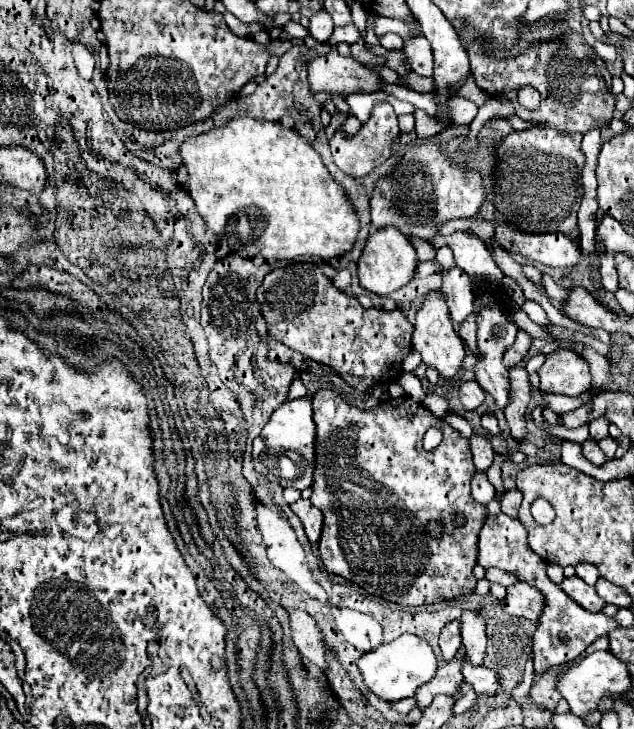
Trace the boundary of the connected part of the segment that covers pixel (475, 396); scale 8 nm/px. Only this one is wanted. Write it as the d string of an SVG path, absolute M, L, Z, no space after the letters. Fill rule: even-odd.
M474 380L472 382L462 382L460 390L458 390L458 396L460 396L460 402L462 402L464 408L476 410L484 400L484 390Z

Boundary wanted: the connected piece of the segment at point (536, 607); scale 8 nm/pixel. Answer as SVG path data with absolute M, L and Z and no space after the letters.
M516 582L514 586L510 586L504 600L508 600L502 604L502 606L508 606L508 608L502 608L504 612L512 616L534 620L534 622L540 618L540 612L544 606L542 594L536 588L526 586L524 582Z

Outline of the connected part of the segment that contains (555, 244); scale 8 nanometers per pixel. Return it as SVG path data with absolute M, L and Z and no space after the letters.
M496 226L498 242L512 252L550 268L574 268L580 262L580 246L564 234L524 234L514 226Z

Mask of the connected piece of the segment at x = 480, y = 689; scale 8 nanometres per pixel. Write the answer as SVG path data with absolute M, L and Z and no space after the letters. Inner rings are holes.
M466 658L462 662L462 666L464 666L464 680L468 684L472 684L472 688L478 694L490 694L490 696L496 694L498 676L496 676L494 670L486 668L486 666L472 666Z

